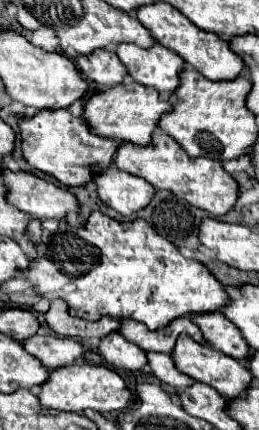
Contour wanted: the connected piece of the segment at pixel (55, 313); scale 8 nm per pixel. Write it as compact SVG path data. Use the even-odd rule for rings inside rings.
M53 300L47 314L43 314L49 328L65 338L105 338L109 332L119 332L121 322L115 318L101 318L97 322L69 316L69 304Z

